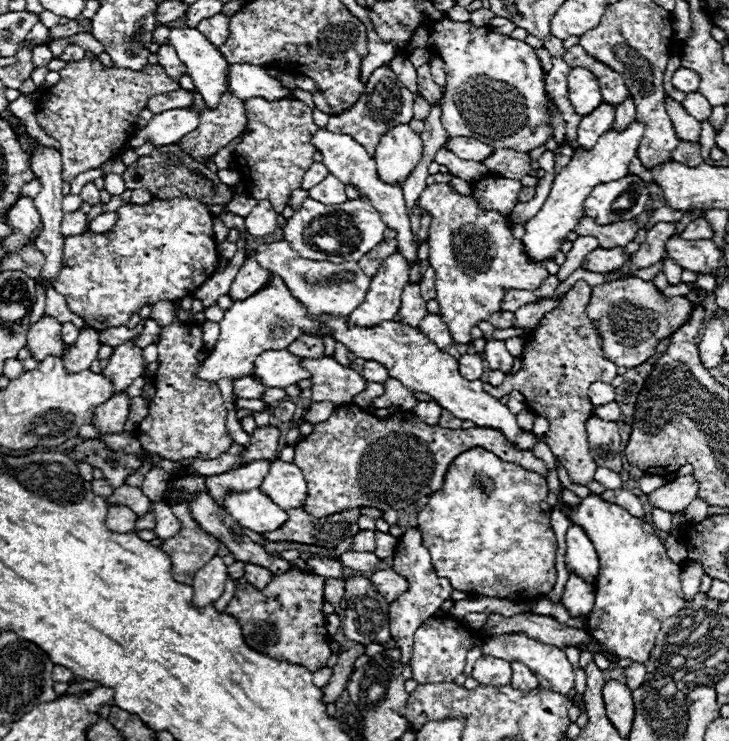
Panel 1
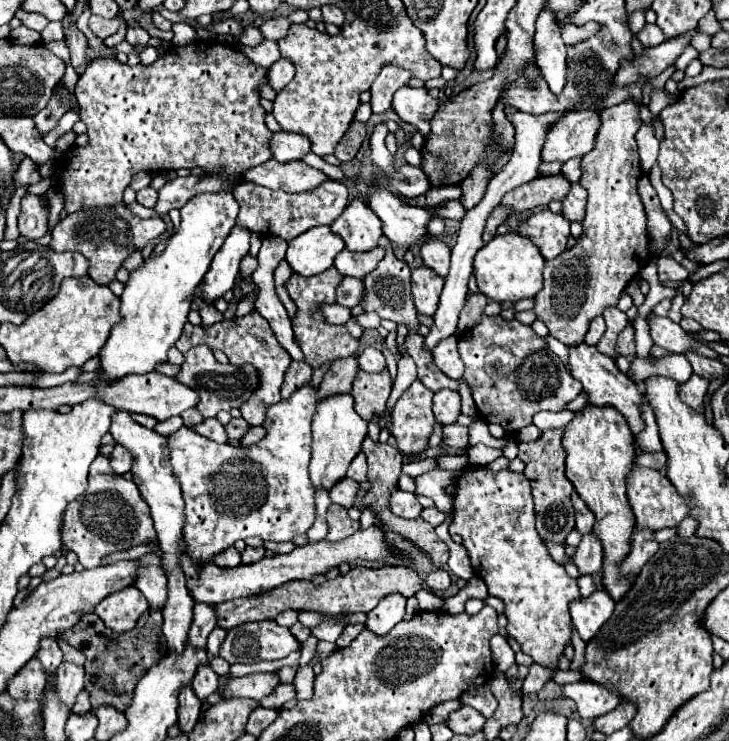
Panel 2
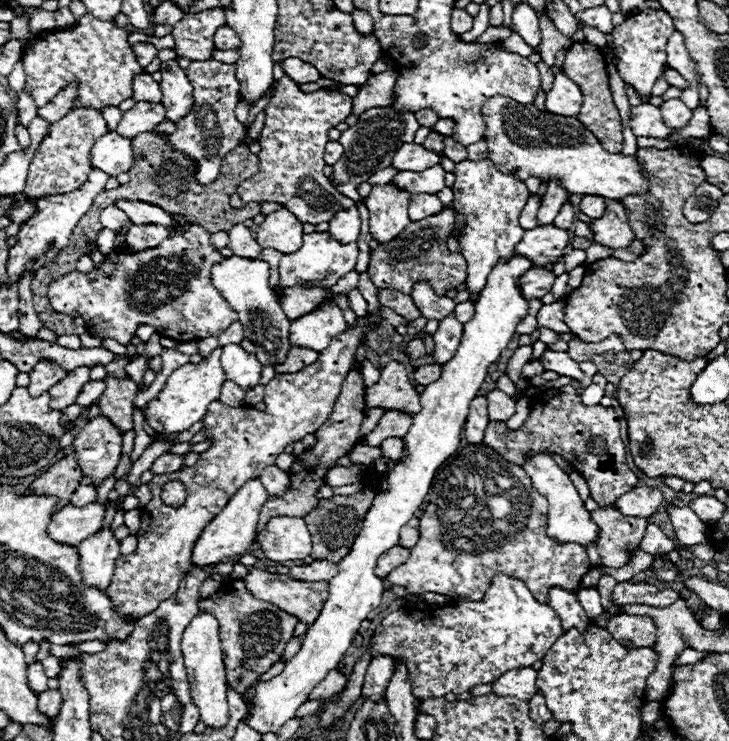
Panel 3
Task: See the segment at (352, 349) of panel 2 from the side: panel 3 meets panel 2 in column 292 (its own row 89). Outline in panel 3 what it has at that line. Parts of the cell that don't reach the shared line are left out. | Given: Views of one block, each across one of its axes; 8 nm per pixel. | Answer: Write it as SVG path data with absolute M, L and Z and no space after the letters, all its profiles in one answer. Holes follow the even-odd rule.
M284 74L274 88L270 102L264 108L266 122L260 138L260 170L236 190L242 202L280 202L300 222L320 224L330 222L338 210L356 206L340 194L324 176L324 150L328 144L328 130L344 122L352 114L352 98L342 92L320 88L316 92L302 92L298 84Z

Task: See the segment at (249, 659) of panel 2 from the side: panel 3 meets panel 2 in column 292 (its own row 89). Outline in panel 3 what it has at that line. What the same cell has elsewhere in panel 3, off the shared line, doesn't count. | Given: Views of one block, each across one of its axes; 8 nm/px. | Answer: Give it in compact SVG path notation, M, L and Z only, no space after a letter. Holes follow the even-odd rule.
M646 8L646 12L626 18L620 26L614 28L612 42L618 58L618 72L622 80L632 84L640 96L650 96L652 86L658 80L662 66L666 62L666 42L674 34L674 30L676 28L672 24L672 18L662 8L658 10Z

